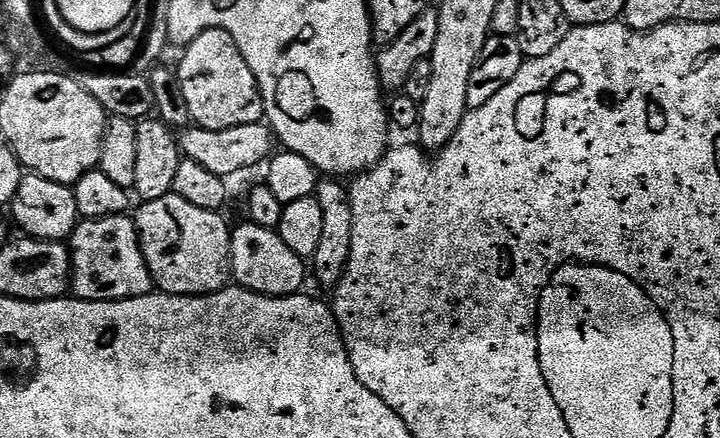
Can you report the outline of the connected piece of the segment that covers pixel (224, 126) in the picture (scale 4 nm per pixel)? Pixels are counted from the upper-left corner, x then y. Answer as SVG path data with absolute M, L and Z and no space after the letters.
M206 30L183 49L180 68L175 69L191 119L206 130L230 130L230 126L250 126L265 119L264 99L258 82L246 66L234 38L226 30Z

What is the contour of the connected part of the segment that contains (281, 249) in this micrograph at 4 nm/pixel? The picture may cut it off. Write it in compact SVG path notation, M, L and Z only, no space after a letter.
M251 222L235 225L232 228L232 276L235 283L247 292L256 292L260 296L295 296L301 291L306 276L305 261L286 242L282 242L279 231L263 228Z

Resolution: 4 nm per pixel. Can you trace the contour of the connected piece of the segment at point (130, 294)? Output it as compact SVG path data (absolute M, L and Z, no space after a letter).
M131 215L81 219L71 234L70 251L72 254L70 292L77 300L114 302L149 296L154 291L150 266L146 266L140 235L136 233L136 222Z

